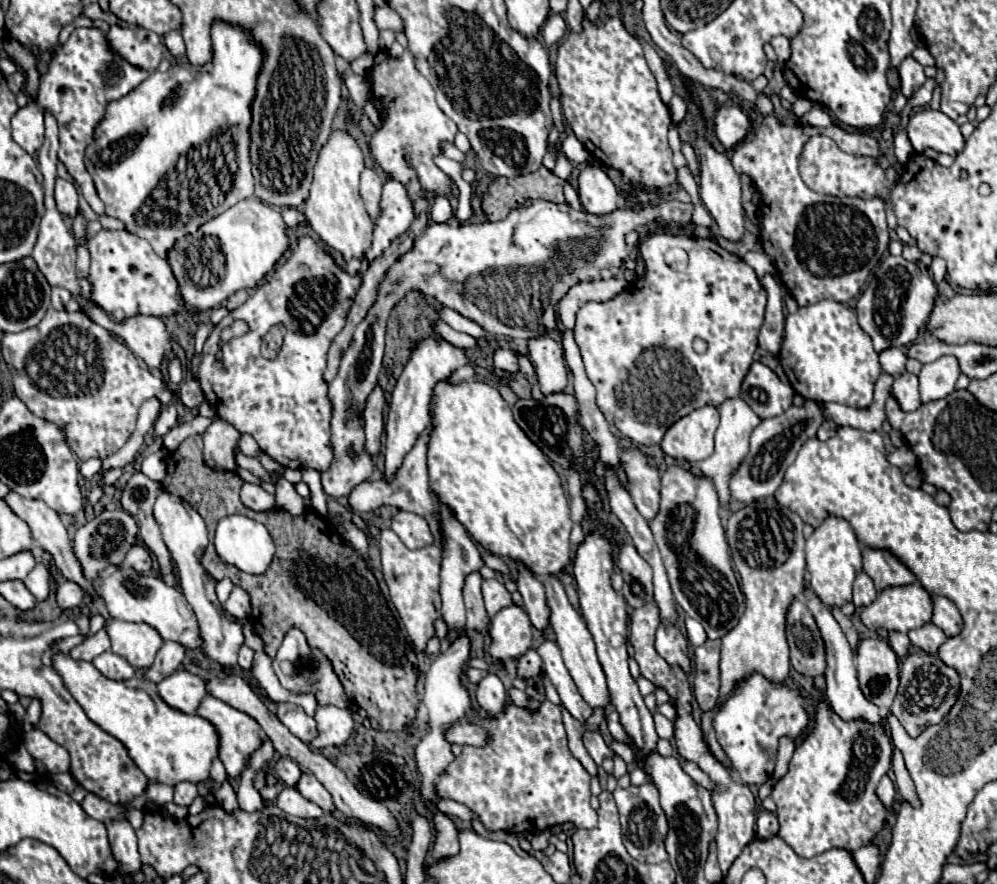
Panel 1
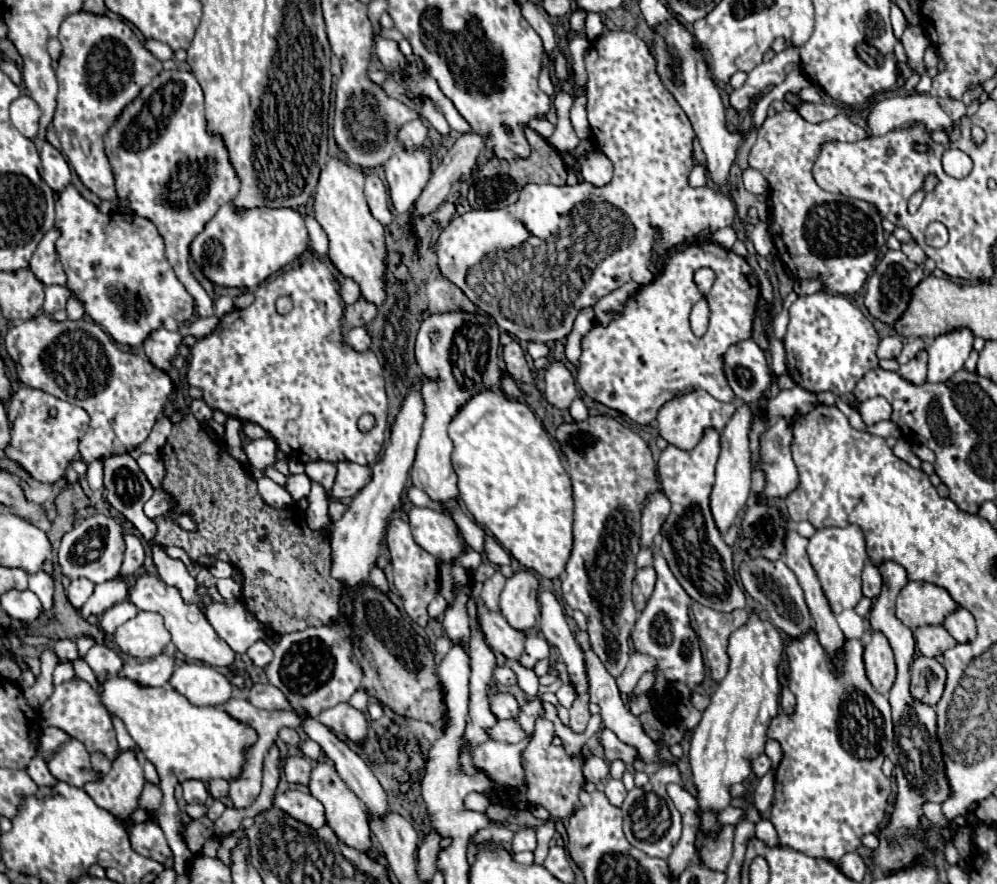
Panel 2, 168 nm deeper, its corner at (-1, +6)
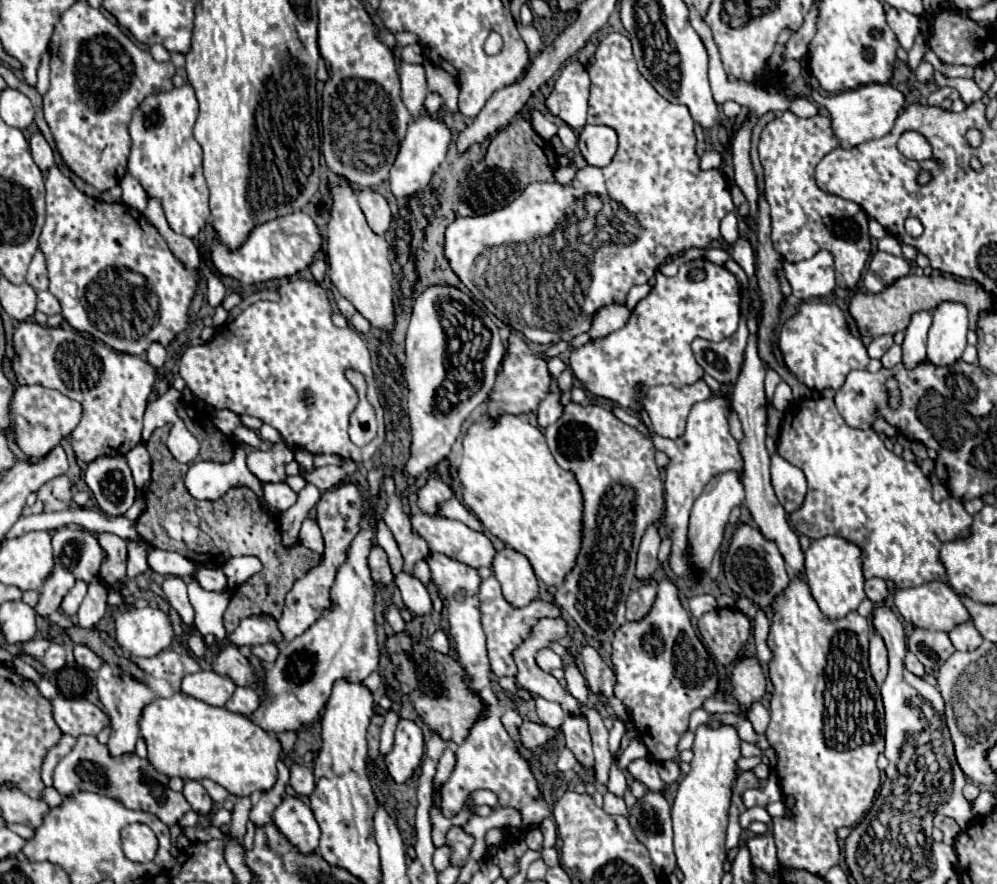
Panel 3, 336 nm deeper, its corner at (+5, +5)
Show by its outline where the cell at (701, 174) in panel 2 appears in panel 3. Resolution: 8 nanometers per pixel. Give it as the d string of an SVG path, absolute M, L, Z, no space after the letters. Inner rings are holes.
M709 151L709 153L705 153L705 155L701 157L701 163L699 163L699 167L701 167L703 171L717 169L719 165L721 165L721 155L719 155L717 151Z

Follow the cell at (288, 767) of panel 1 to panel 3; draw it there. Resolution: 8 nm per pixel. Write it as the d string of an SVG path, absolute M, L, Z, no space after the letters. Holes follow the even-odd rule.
M291 765L291 787L301 793L301 795L311 795L315 789L315 781L313 781L313 771L307 765Z

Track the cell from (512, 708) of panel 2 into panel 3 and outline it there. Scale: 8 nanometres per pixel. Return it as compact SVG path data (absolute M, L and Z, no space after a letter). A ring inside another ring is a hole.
M507 709L507 711L501 715L501 723L503 723L503 727L507 729L507 733L513 735L513 741L515 741L517 747L521 749L521 743L519 743L519 737L517 737L517 729L519 729L519 725L523 723L523 719L519 717L519 713L517 713L515 709Z

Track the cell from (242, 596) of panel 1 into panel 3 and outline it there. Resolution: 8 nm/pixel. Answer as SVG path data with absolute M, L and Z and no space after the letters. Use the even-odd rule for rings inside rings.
M201 565L197 567L197 581L205 591L225 591L227 579L217 565Z

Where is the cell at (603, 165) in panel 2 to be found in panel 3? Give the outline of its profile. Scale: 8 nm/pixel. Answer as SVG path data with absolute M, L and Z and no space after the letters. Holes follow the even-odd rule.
M585 125L577 143L581 155L591 167L607 167L617 151L617 135L611 127Z

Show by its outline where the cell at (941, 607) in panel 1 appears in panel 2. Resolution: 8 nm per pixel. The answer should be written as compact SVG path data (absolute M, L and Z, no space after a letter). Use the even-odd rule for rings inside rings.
M961 606L945 620L943 626L947 626L947 630L951 630L951 636L953 636L957 642L961 642L961 644L973 642L975 636L977 636L975 618L973 618L965 608L961 608Z

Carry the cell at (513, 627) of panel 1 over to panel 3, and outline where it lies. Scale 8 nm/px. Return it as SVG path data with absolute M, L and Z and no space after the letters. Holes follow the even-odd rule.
M505 547L495 555L493 575L501 583L501 591L507 603L521 609L539 597L537 577L525 555Z

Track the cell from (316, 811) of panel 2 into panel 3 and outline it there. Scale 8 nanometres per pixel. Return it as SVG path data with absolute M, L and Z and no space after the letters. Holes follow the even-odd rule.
M285 795L281 805L273 811L273 821L279 831L299 847L303 853L311 853L319 845L319 825L313 817L309 805L305 805L299 797Z

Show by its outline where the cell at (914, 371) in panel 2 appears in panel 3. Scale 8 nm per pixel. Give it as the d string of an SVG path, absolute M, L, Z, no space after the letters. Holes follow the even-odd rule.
M919 311L911 317L911 323L905 329L905 341L903 341L903 365L907 369L913 369L925 361L929 327L931 327L931 313Z

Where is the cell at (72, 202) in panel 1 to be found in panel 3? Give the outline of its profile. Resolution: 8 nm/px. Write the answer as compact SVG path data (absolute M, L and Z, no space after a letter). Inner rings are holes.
M35 133L29 141L31 145L31 155L37 163L37 167L45 173L49 171L49 167L55 167L55 159L53 159L53 149L49 147L49 143L45 141L45 137L41 133Z

